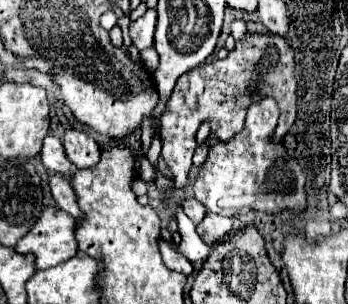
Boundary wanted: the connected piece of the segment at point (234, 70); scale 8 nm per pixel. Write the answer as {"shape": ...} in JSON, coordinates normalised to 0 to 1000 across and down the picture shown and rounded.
{"shape":[[[716,112],[704,138],[681,138],[675,164],[658,171],[647,197],[578,211],[509,257],[463,375],[463,513],[497,572],[500,618],[526,618],[537,605],[537,566],[560,493],[560,441],[578,401],[601,395],[612,454],[652,467],[698,428],[710,355],[756,316],[784,316],[802,342],[807,382],[784,454],[807,467],[848,401],[853,270],[842,171],[825,158],[819,125],[784,112]]]}

